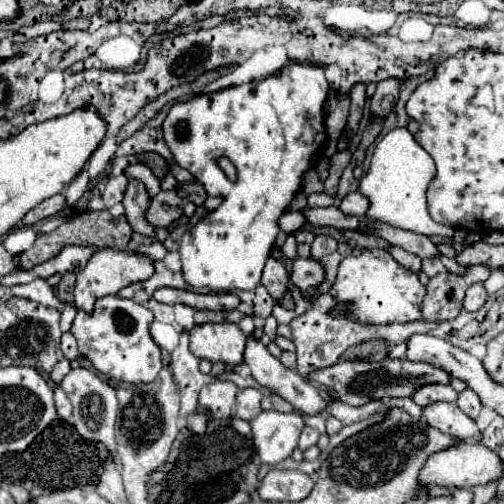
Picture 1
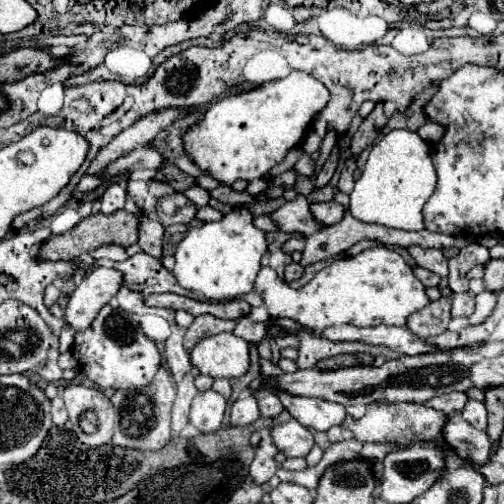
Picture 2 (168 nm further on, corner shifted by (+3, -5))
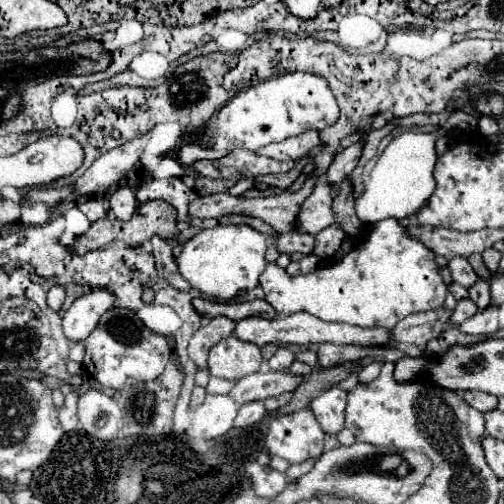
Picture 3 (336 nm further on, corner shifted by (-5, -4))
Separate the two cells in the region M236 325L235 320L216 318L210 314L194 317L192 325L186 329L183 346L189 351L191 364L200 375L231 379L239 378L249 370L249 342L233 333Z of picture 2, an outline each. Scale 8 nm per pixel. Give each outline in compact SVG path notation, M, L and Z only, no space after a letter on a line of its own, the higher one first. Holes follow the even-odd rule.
M201 314L194 317L192 325L186 329L183 346L186 351L191 350L198 341L207 336L215 336L221 332L233 332L237 321L230 319L216 318L210 314Z
M221 332L198 341L189 350L193 367L212 378L239 378L250 367L249 342L233 332Z

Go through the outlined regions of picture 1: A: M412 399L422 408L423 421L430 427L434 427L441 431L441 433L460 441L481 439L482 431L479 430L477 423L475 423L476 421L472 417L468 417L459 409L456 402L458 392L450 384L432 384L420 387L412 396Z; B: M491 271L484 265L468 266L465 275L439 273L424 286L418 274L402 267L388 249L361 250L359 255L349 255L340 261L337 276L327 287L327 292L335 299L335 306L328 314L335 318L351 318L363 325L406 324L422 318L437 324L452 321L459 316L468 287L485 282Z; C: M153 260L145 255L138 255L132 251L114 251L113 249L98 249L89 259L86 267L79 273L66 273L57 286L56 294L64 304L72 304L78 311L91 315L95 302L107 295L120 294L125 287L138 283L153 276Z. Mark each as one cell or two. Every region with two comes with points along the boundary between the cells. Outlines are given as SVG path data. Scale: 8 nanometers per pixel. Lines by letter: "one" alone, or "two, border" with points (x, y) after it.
A: two, border (455, 402), (435, 401), (422, 408)
B: two, border (426, 286), (420, 305), (422, 317)
C: two, border (76, 273), (73, 288), (72, 303)

